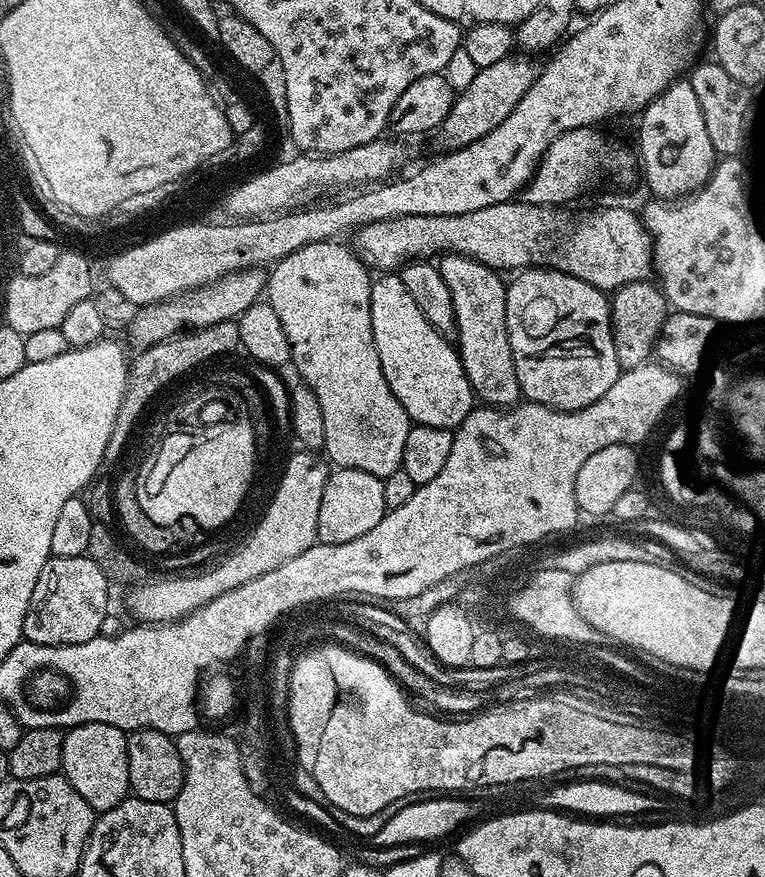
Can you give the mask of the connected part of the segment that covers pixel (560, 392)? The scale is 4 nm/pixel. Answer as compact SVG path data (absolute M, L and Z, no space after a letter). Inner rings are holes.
M533 266L517 271L513 276L516 277L512 281L509 279L506 284L505 334L509 336L510 354L513 355L514 374L517 375L521 397L534 404L555 408L557 412L573 412L582 406L590 406L590 402L598 402L598 398L602 398L602 394L606 394L606 390L610 390L610 386L614 386L614 382L622 371L618 358L614 354L609 297L601 289L574 278L569 272L558 272L548 266Z

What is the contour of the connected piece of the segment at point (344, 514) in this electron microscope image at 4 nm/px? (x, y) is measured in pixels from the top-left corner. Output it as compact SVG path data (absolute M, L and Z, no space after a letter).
M336 468L329 471L328 481L322 490L322 506L318 506L317 541L321 544L354 542L354 538L366 534L366 530L371 530L373 526L378 526L386 511L383 485L381 477L366 474L366 470Z

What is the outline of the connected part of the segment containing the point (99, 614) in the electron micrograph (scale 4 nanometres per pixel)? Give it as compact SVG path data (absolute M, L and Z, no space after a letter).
M88 555L74 558L49 556L32 591L35 599L24 619L23 639L42 646L90 642L90 638L100 635L102 618L110 612L108 588L110 581Z

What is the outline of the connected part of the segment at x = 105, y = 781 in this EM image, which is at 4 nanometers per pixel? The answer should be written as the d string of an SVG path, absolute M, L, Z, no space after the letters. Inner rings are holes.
M102 722L79 724L64 732L62 746L62 774L86 798L93 813L99 814L128 799L130 766L128 765L128 732L118 726Z

